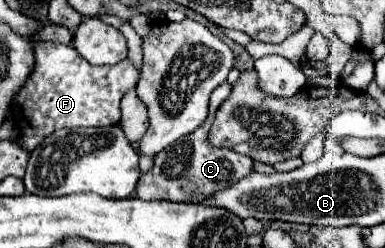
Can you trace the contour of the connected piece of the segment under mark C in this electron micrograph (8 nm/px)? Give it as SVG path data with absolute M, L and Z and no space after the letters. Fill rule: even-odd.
M224 82L220 88L212 92L210 98L210 112L206 122L196 128L196 132L176 140L172 146L168 146L164 152L158 152L154 156L154 166L140 176L138 186L136 186L136 198L140 200L170 200L170 202L202 202L206 200L212 192L218 192L222 188L230 188L244 176L250 176L254 160L244 154L236 154L226 148L212 148L206 144L206 134L216 118L216 112L220 104L230 96L230 84ZM188 140L190 140L190 158L188 158ZM190 164L190 168L188 168Z

